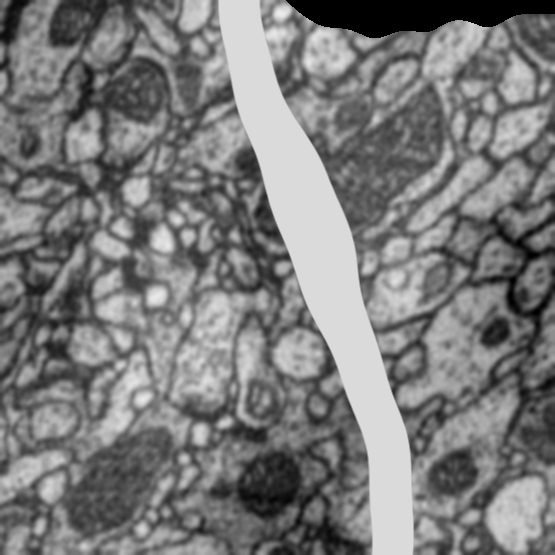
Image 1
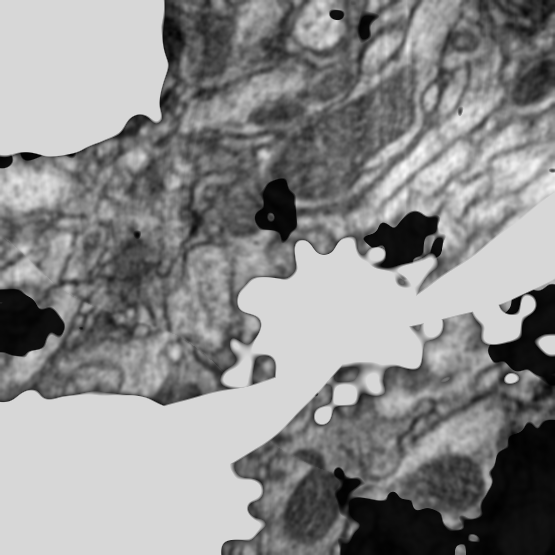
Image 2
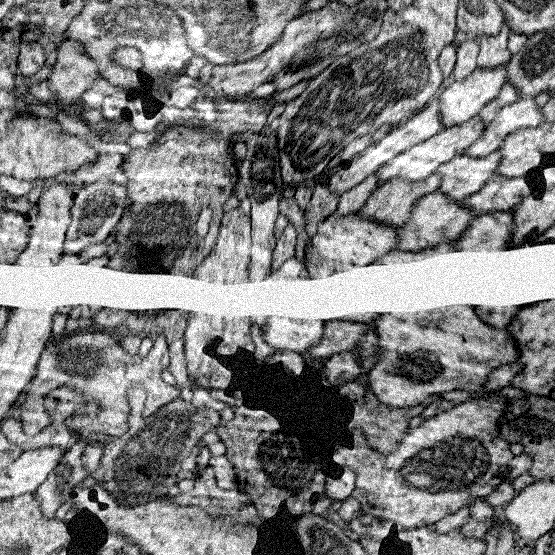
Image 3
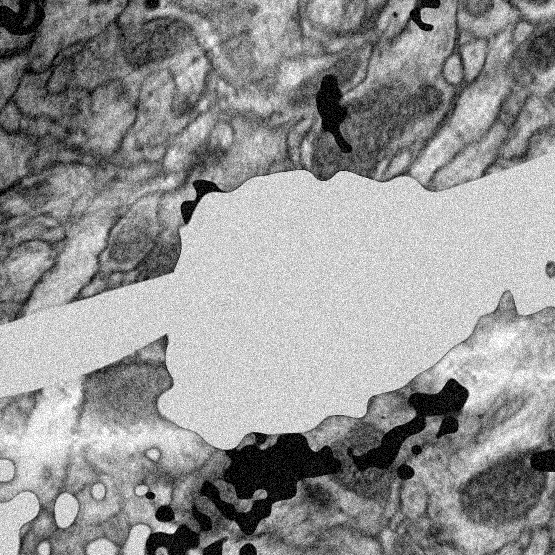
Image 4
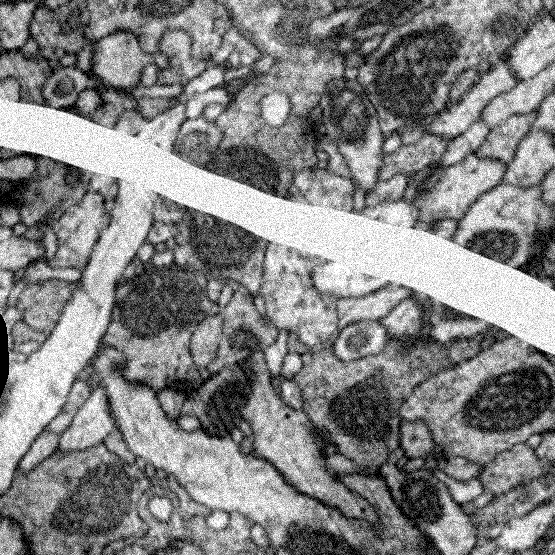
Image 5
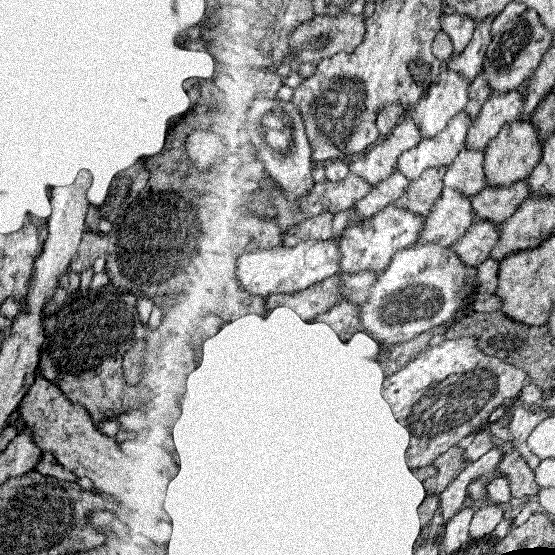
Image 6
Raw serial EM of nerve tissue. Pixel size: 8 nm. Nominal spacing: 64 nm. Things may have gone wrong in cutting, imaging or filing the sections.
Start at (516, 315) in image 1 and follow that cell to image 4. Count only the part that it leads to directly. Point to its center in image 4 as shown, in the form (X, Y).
(488, 351)

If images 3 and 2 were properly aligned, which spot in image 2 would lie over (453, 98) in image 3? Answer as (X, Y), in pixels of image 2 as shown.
(440, 131)

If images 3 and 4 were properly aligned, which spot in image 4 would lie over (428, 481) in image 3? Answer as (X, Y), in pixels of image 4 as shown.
(490, 506)

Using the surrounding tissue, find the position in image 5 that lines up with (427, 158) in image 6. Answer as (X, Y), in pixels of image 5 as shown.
(506, 111)

